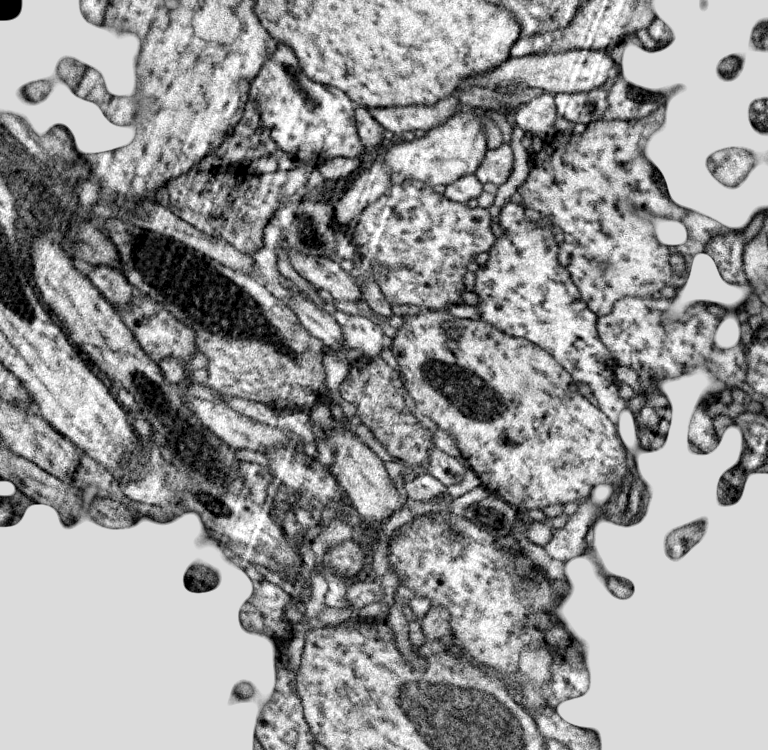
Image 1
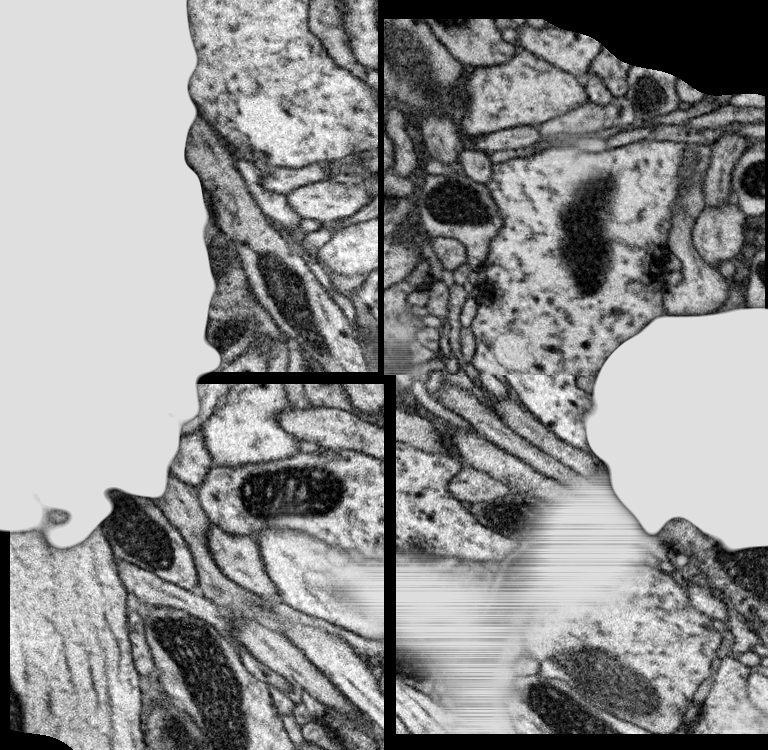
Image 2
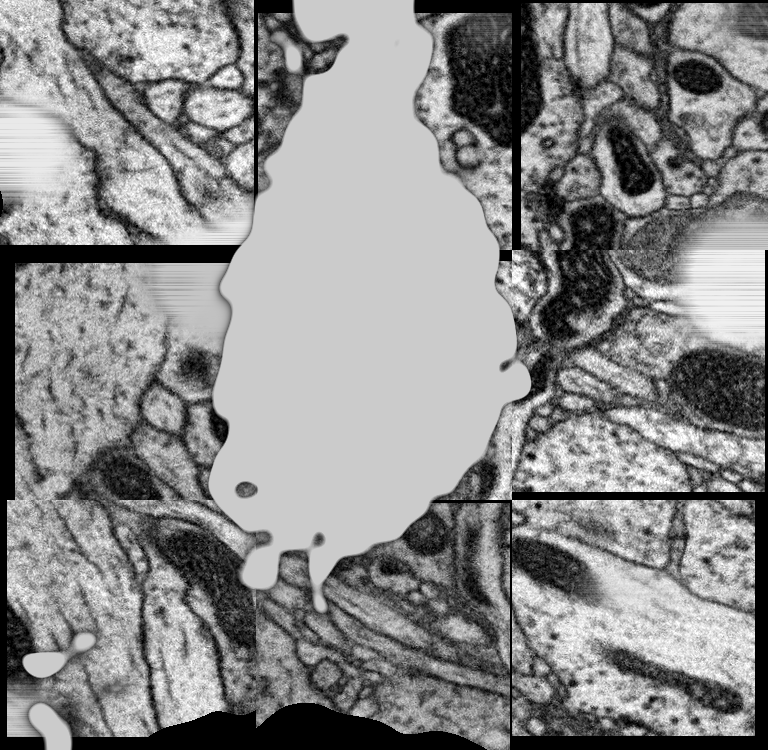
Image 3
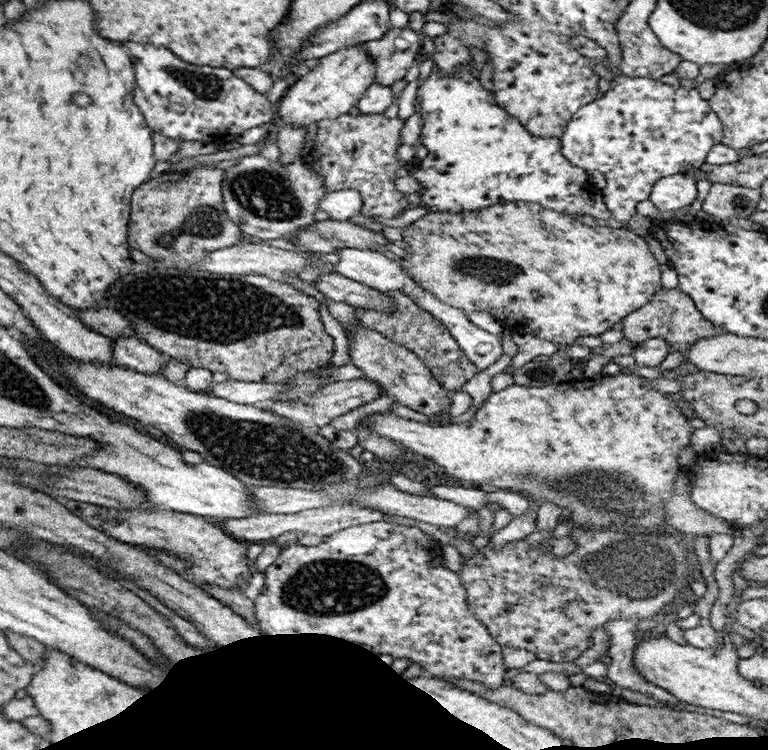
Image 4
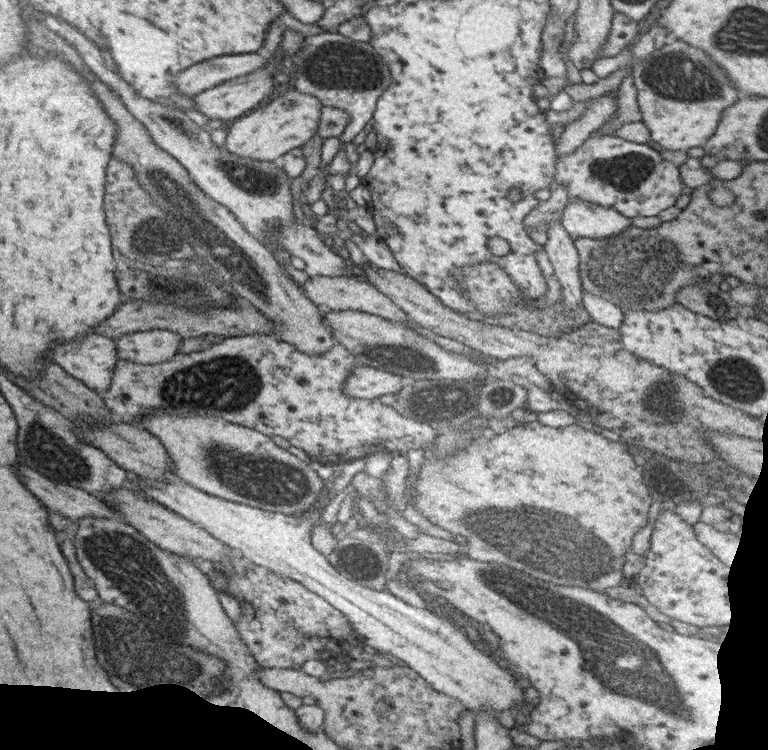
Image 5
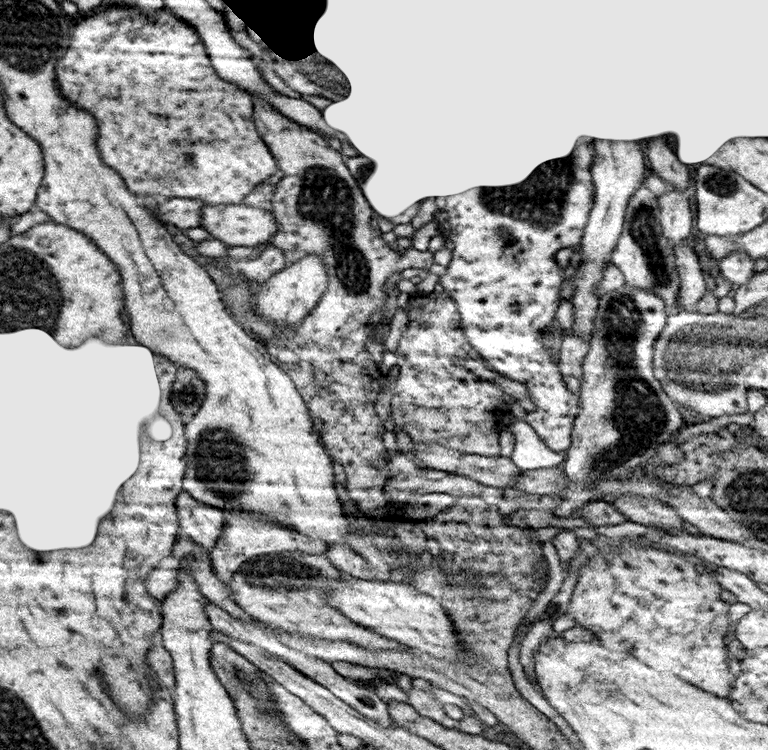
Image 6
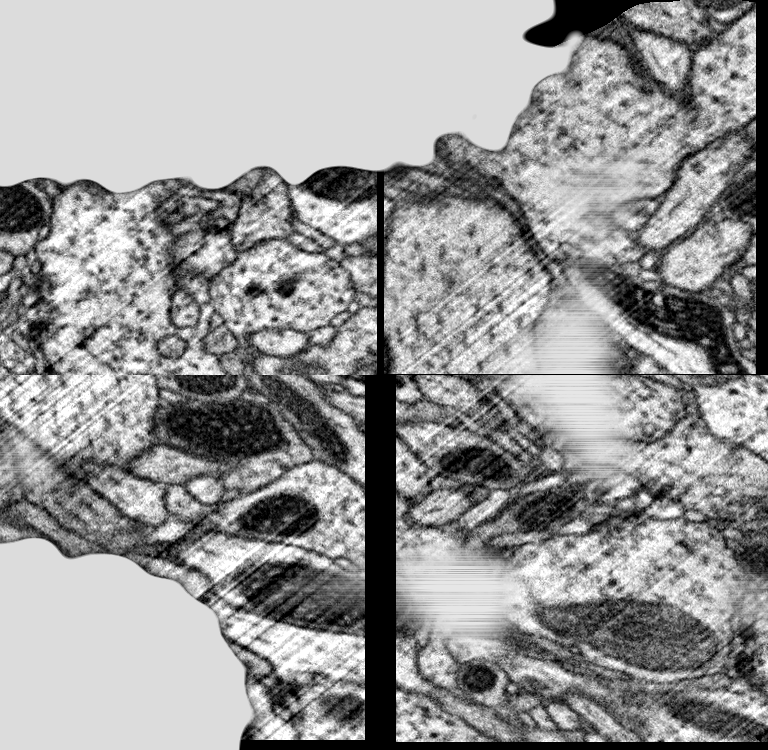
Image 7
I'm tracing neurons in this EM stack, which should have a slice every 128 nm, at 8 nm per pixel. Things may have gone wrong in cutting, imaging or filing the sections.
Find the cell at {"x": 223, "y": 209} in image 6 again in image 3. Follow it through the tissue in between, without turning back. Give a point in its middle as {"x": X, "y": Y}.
{"x": 220, "y": 110}

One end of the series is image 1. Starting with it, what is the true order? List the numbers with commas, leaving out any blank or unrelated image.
1, 4, 7, 5, 2, 3, 6

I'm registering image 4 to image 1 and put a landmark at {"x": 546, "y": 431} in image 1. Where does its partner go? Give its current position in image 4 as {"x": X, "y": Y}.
{"x": 564, "y": 271}

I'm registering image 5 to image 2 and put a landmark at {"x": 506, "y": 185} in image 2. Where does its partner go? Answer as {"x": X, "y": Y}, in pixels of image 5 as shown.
{"x": 374, "y": 40}

